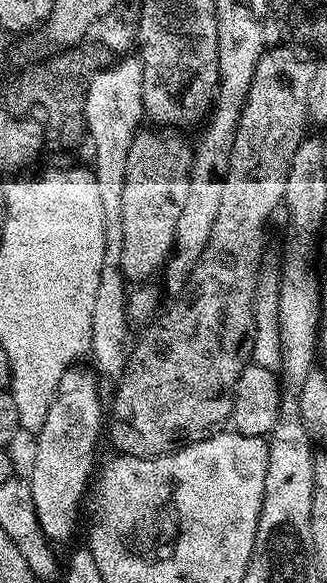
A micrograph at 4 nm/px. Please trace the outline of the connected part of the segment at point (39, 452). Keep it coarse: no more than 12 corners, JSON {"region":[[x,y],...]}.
{"region":[[68,368],[35,433],[27,473],[50,542],[73,511],[103,436],[99,380]]}

